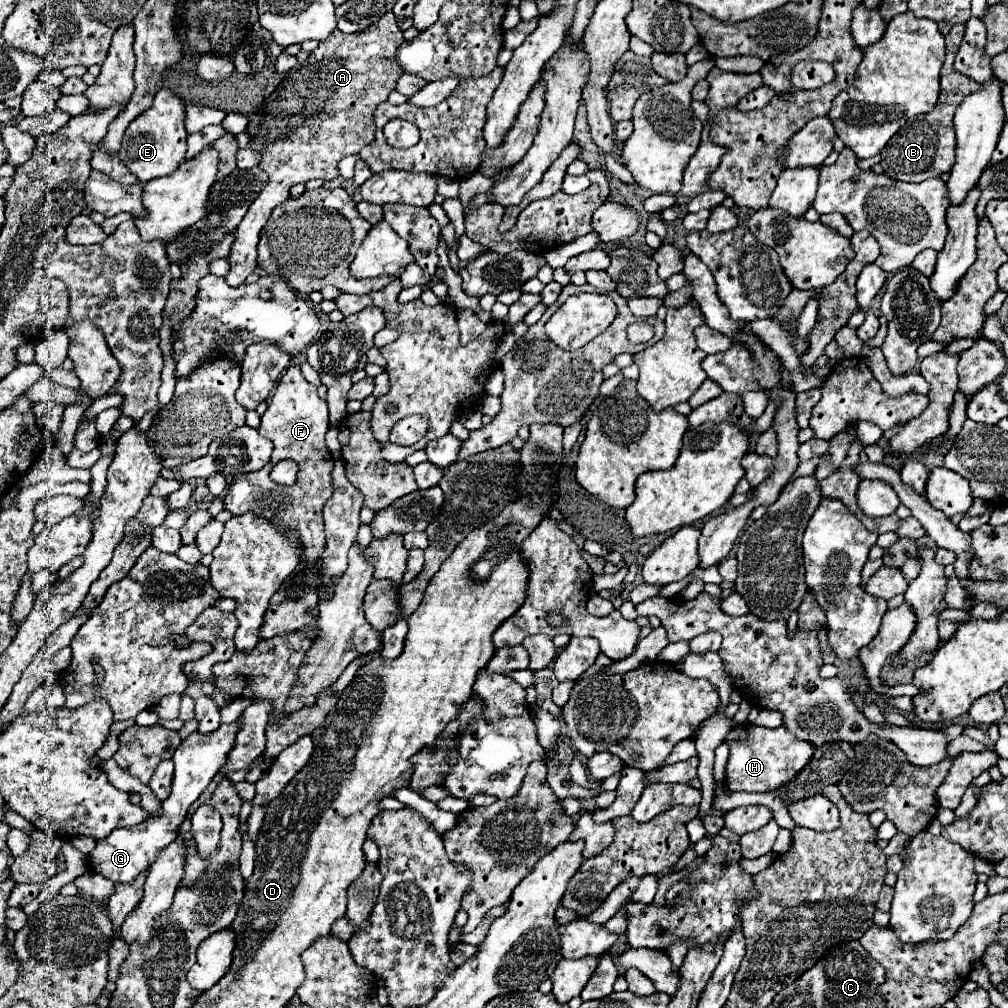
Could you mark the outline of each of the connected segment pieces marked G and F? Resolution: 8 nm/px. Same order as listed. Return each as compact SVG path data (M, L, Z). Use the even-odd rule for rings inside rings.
M233 721L229 725L221 723L221 727L213 735L190 734L173 755L173 763L175 763L173 791L169 799L163 801L163 815L159 819L149 817L145 823L139 823L135 827L117 829L109 837L97 841L97 847L89 855L89 865L93 867L93 871L101 873L113 883L133 883L153 863L157 851L165 849L175 839L179 825L187 817L187 809L201 795L201 791L211 783L217 771L227 763L229 751L235 745L235 735L239 729L241 723Z
M297 365L289 367L275 389L275 395L269 401L267 413L261 417L261 427L257 429L263 437L271 439L275 445L271 463L267 463L261 471L249 475L237 475L237 479L233 479L225 495L225 509L231 511L233 515L243 515L251 511L267 521L273 521L281 531L291 531L293 535L297 535L299 545L303 549L301 563L317 561L325 551L321 511L327 499L331 497L331 469L333 469L333 459L325 445L327 429L329 429L327 403L319 399L317 387L305 381ZM283 459L293 459L299 465L297 481L291 487L277 485L269 477L275 463Z

